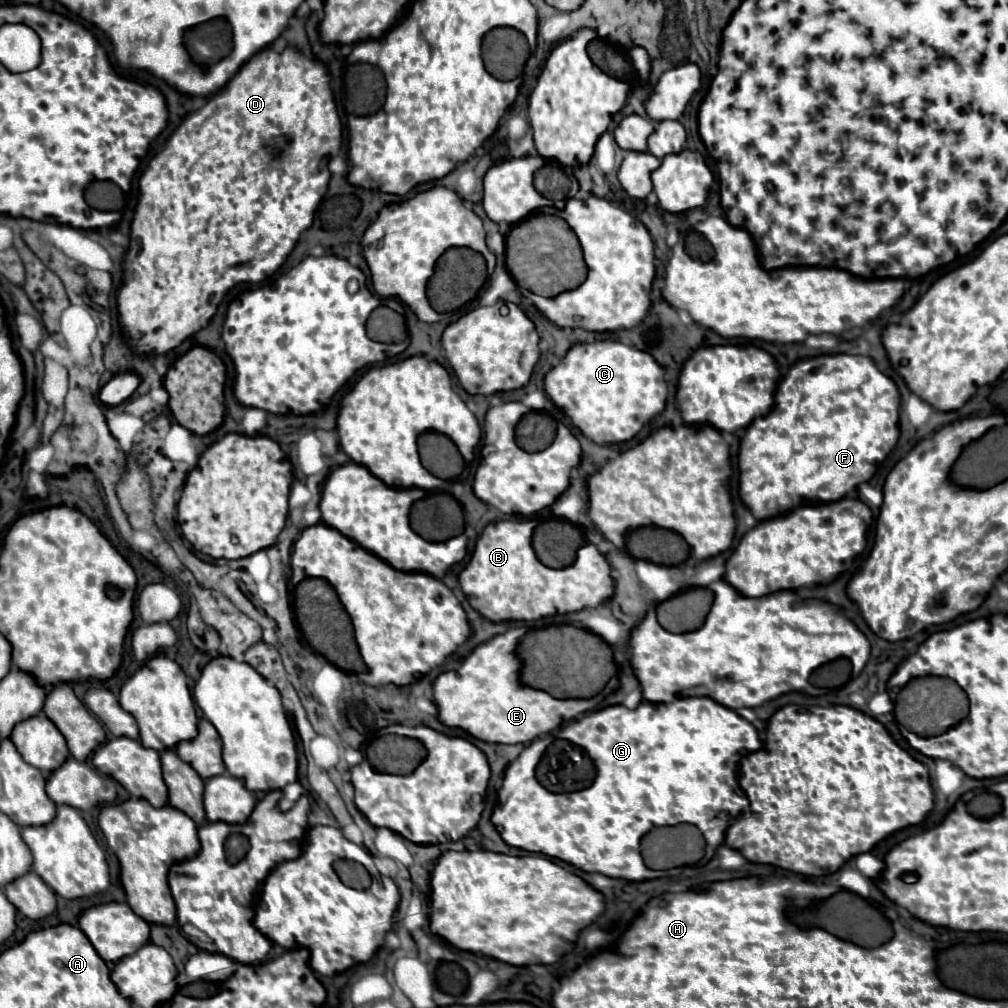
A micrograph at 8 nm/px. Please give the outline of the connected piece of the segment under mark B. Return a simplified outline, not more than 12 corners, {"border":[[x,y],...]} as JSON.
{"border":[[536,518],[489,523],[459,575],[491,621],[535,621],[613,597],[595,545],[565,569]]}

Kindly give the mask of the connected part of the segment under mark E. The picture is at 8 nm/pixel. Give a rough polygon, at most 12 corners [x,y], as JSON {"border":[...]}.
{"border":[[525,627],[433,683],[439,721],[487,743],[529,743],[597,707],[521,685]]}

